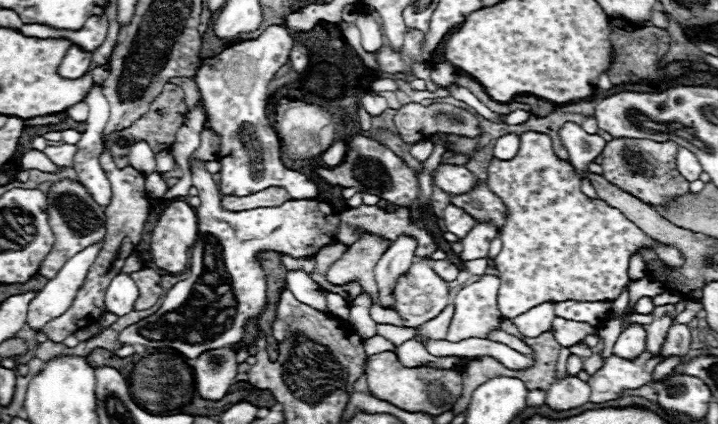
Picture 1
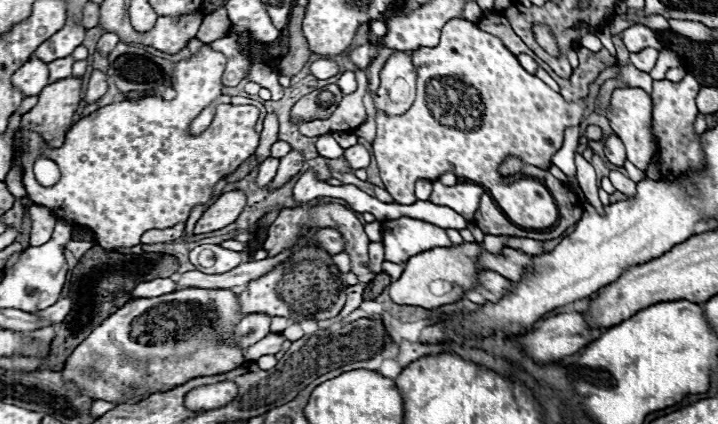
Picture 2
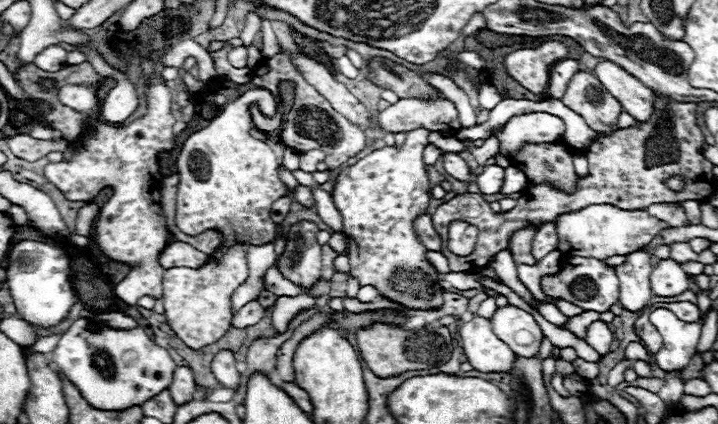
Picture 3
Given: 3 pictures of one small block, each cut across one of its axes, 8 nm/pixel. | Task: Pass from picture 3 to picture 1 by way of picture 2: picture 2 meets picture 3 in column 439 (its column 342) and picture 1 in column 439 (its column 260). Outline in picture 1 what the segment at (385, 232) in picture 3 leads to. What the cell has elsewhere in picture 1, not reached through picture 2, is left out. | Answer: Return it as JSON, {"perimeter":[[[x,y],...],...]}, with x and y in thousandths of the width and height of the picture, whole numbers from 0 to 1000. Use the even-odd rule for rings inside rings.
{"perimeter":[[[593,608],[577,613],[549,679],[552,722],[563,769],[585,769],[624,722],[624,665],[618,665]]]}

